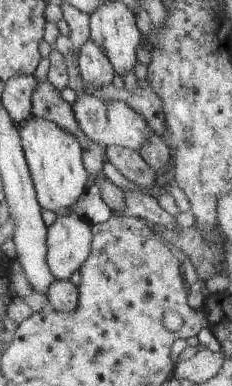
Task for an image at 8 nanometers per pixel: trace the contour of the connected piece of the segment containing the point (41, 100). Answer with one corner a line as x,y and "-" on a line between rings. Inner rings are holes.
38,81
38,86
32,94
32,108
35,116
42,116
44,120
50,120
60,128
64,128
66,132
74,134
83,150
88,150
92,142
80,130
72,105
62,99
61,91
50,81

